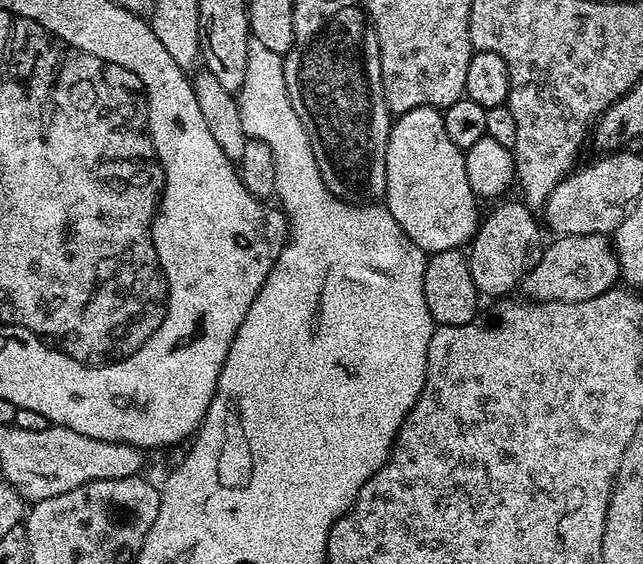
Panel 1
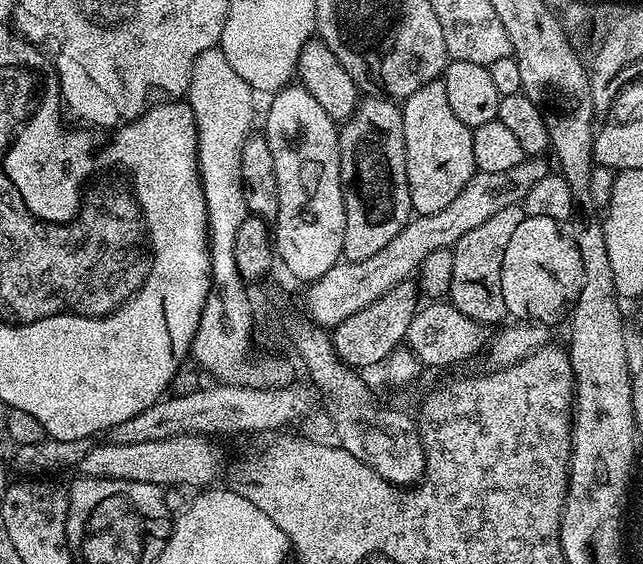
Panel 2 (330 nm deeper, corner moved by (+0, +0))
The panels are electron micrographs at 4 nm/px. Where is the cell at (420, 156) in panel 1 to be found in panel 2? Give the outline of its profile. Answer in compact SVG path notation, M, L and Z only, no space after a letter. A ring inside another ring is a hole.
M443 79L432 80L414 90L402 104L406 174L410 202L417 216L429 216L454 202L470 178L475 175L472 129L467 128L450 110Z

